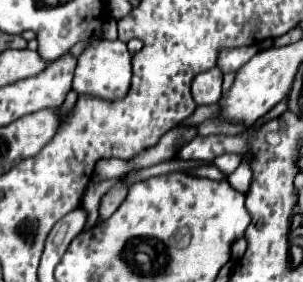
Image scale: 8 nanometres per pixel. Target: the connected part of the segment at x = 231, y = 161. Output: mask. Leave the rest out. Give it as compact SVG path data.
M221 155L221 157L217 157L215 161L213 161L213 165L223 173L223 175L231 175L237 167L239 167L239 163L241 163L241 159L237 157L237 155Z

